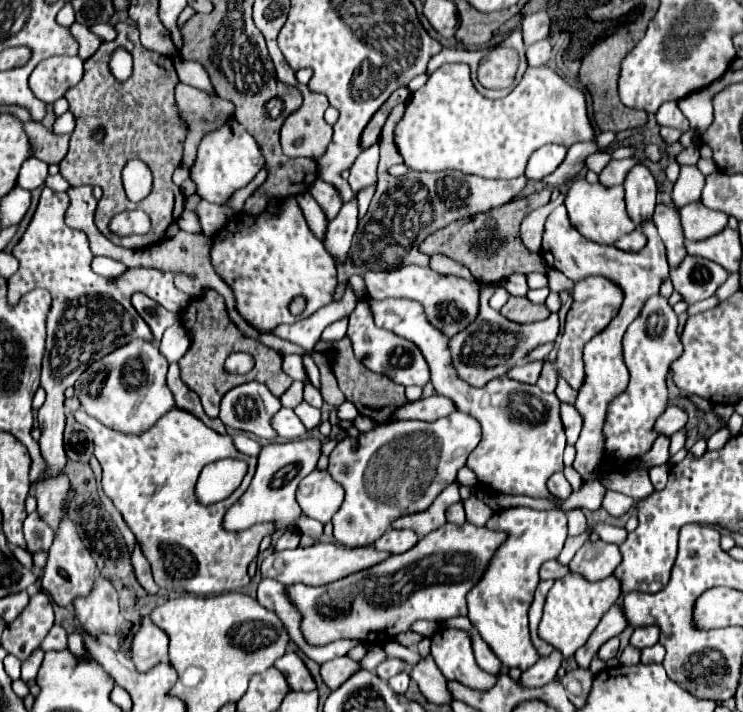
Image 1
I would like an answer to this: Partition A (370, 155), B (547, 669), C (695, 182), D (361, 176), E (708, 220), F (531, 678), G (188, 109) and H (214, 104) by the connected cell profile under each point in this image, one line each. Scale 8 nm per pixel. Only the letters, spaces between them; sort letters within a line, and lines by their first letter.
A D
B F
C
E
G H

